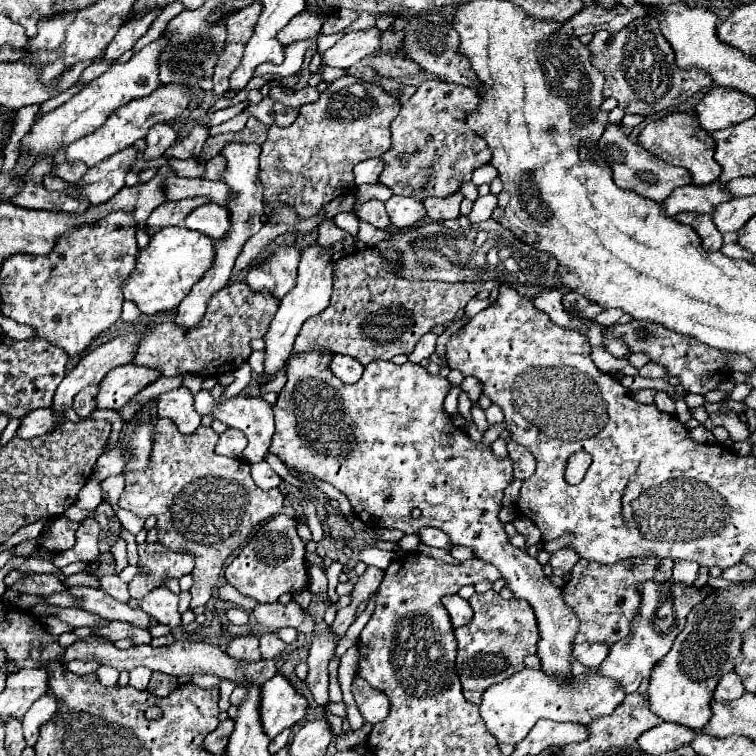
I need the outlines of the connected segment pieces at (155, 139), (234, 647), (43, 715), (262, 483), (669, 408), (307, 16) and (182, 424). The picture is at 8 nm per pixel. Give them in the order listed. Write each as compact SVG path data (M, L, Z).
M158 123L153 126L146 136L144 160L157 159L163 156L165 150L176 140L175 138L177 138L177 132L175 134L171 125Z
M250 634L250 636L240 636L240 638L232 638L226 654L240 660L240 662L256 662L260 660L260 650L258 650L258 636Z
M44 694L40 696L38 702L32 704L32 708L24 714L22 718L22 728L24 728L24 738L28 746L34 746L36 738L40 738L40 726L46 724L58 710L56 696L54 694Z
M268 462L252 464L250 468L252 468L252 480L254 480L260 488L264 488L264 490L276 488L276 486L282 482L282 478L280 478L272 468L270 468Z
M658 392L658 394L656 394L654 404L658 406L658 410L662 410L662 412L666 412L666 414L674 414L674 412L676 412L674 398L672 398L672 396L668 396L666 392Z
M304 10L300 14L296 14L280 32L278 32L278 42L284 44L292 44L298 40L306 40L312 38L320 32L320 18L316 14L312 14L310 10Z
M186 386L174 388L160 396L158 416L174 420L182 434L190 434L200 426L200 414L194 410L194 396Z

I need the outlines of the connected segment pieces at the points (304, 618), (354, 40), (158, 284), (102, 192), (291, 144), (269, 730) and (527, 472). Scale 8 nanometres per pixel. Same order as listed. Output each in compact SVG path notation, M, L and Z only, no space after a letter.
M290 602L290 604L258 604L252 610L252 620L258 622L260 626L264 626L266 630L278 630L278 628L292 627L298 632L304 632L306 636L314 634L314 622L308 616L308 612L304 612L298 604Z
M368 28L368 30L358 30L358 32L348 32L344 34L330 50L322 54L322 62L326 66L336 66L336 68L350 68L364 56L376 54L380 50L384 32L378 28Z
M166 226L156 232L148 248L138 254L136 268L132 270L132 276L122 288L124 298L136 302L144 314L176 310L180 300L212 268L214 256L216 240L208 240L208 236L204 236L202 232L192 232L190 228Z
M130 146L84 174L80 186L94 206L108 202L112 196L116 196L116 192L124 188L124 178L130 172L130 166L136 162L136 154L138 150Z
M342 76L334 80L316 102L306 104L300 108L298 118L286 126L270 126L268 138L262 144L260 154L260 180L264 184L264 200L270 202L268 208L264 208L264 214L272 214L274 208L282 204L290 204L296 208L296 214L300 218L310 218L322 210L324 204L330 200L350 192L354 188L354 176L352 168L368 158L380 158L390 148L390 122L400 112L400 100L388 94L382 86L372 82L362 82L362 78L356 76Z
M276 674L260 688L260 722L270 740L302 720L306 708L306 698L282 674Z
M503 430L500 437L509 440L506 446L509 457L514 462L514 479L525 480L532 476L536 469L534 456L527 448L512 440L508 430Z

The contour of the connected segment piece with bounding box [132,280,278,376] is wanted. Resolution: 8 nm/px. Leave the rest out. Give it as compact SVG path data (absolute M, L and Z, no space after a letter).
M234 280L210 298L208 312L196 328L182 330L174 322L164 322L142 334L132 362L138 366L156 368L162 376L176 376L180 372L220 376L234 372L252 354L250 340L262 338L264 332L268 332L276 308L278 302L272 298L272 294L252 292L246 282Z

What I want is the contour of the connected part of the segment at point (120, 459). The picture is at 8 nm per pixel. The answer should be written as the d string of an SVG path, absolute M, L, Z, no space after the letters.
M118 442L118 446L114 450L110 450L108 454L102 454L96 462L96 468L94 468L94 476L100 476L100 480L108 478L108 476L114 476L114 474L120 474L124 464L126 464L126 456L124 456L124 450Z

